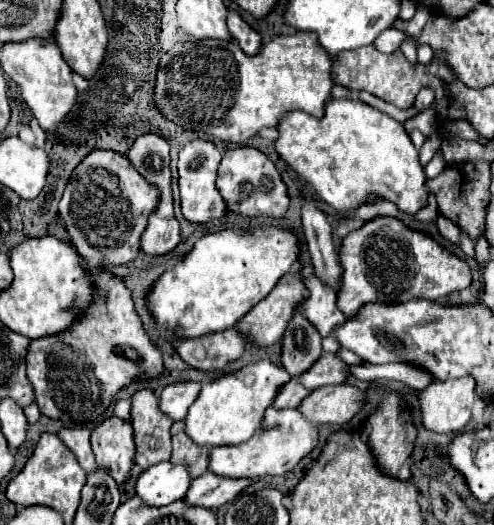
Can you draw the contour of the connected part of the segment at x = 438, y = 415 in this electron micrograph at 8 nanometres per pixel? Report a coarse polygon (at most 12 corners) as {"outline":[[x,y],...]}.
{"outline":[[474,379],[420,391],[422,425],[460,433],[478,399]]}

